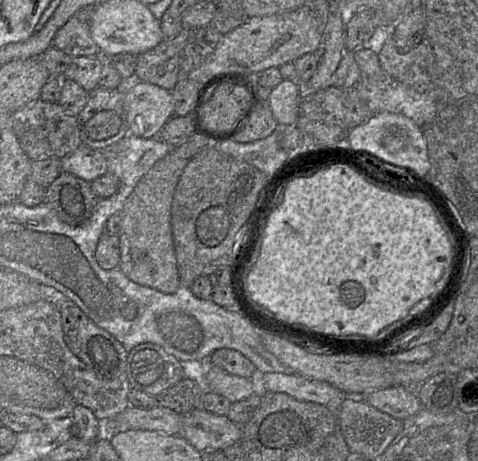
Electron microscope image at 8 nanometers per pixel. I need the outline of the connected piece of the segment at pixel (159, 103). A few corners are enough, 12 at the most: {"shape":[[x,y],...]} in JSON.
{"shape":[[124,80],[128,134],[158,137],[174,116],[171,91]]}

